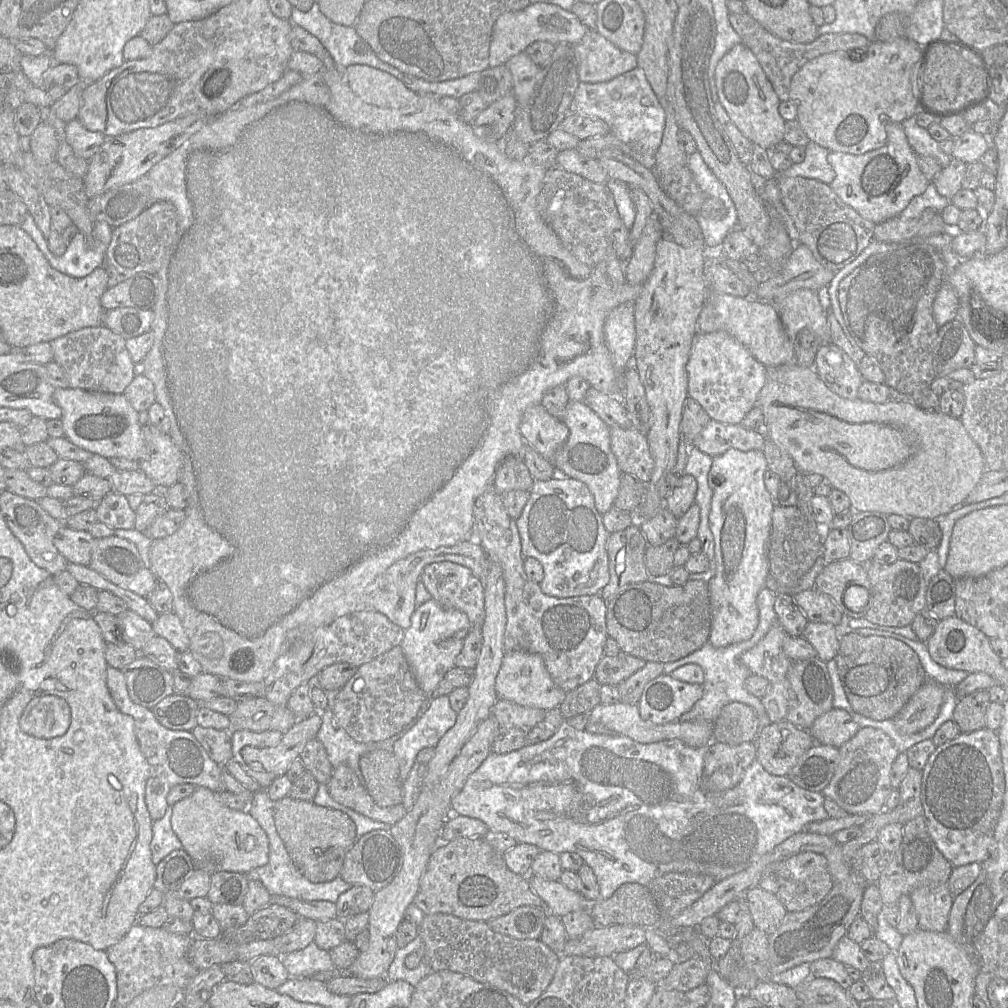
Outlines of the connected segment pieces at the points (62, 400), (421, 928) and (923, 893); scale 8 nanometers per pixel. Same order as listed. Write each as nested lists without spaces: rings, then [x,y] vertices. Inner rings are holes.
[[[55,388],[53,401],[62,410],[64,437],[76,446],[106,458],[124,457],[142,461],[148,457],[137,412],[125,395],[93,392],[80,388]]]
[[[446,913],[425,915],[418,926],[418,935],[422,938],[422,944],[416,952],[406,957],[405,965],[408,969],[417,968],[423,961],[431,967],[432,972],[449,970],[462,973],[512,994],[526,1006],[548,988],[561,958],[540,939],[515,939],[493,931],[486,922],[466,920]]]
[[[948,883],[916,888],[910,897],[917,913],[919,929],[934,932],[947,930],[953,903]]]

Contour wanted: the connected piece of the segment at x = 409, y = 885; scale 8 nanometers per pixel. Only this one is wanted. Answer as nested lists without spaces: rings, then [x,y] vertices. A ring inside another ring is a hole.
[[[491,714],[476,728],[473,735],[460,750],[444,774],[431,788],[422,788],[414,806],[401,820],[389,825],[389,832],[400,847],[401,868],[386,887],[375,892],[368,910],[369,946],[359,953],[357,959],[347,969],[346,974],[362,979],[372,979],[386,975],[398,949],[396,933],[404,920],[407,907],[413,903],[420,888],[420,882],[428,865],[430,856],[440,843],[440,834],[448,818],[452,815],[451,801],[463,788],[470,774],[475,772],[492,752],[492,745],[500,725]]]

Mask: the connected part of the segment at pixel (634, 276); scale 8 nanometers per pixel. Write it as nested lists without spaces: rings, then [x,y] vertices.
[[[654,213],[648,219],[640,238],[634,244],[631,258],[626,264],[626,280],[632,285],[643,285],[652,270],[656,259],[657,244],[663,236],[663,228]]]

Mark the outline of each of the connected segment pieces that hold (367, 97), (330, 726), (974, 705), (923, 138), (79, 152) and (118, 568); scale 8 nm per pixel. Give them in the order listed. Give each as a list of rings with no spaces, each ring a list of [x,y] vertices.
[[[350,65],[344,71],[345,79],[354,92],[363,102],[380,108],[400,108],[414,104],[419,95],[408,89],[400,80],[391,74],[366,65]]]
[[[324,690],[328,704],[321,712],[321,726],[316,738],[323,744],[328,760],[332,767],[346,764],[351,767],[362,780],[359,760],[365,753],[374,750],[393,751],[393,745],[397,739],[402,737],[412,725],[407,724],[399,733],[383,741],[357,742],[351,738],[346,731],[336,722],[333,714],[333,707],[339,690]]]
[[[978,690],[960,697],[952,720],[961,733],[970,733],[986,726],[986,711],[989,703],[988,690]]]
[[[915,114],[901,122],[910,146],[917,155],[929,155],[934,157],[942,167],[946,167],[952,156],[944,153],[939,141],[935,140],[926,128],[919,126]]]
[[[76,118],[65,125],[66,142],[75,156],[89,161],[101,148],[107,137],[101,132],[86,129]]]
[[[114,535],[95,538],[89,567],[113,584],[143,597],[158,581],[152,570],[144,565],[136,546]]]

